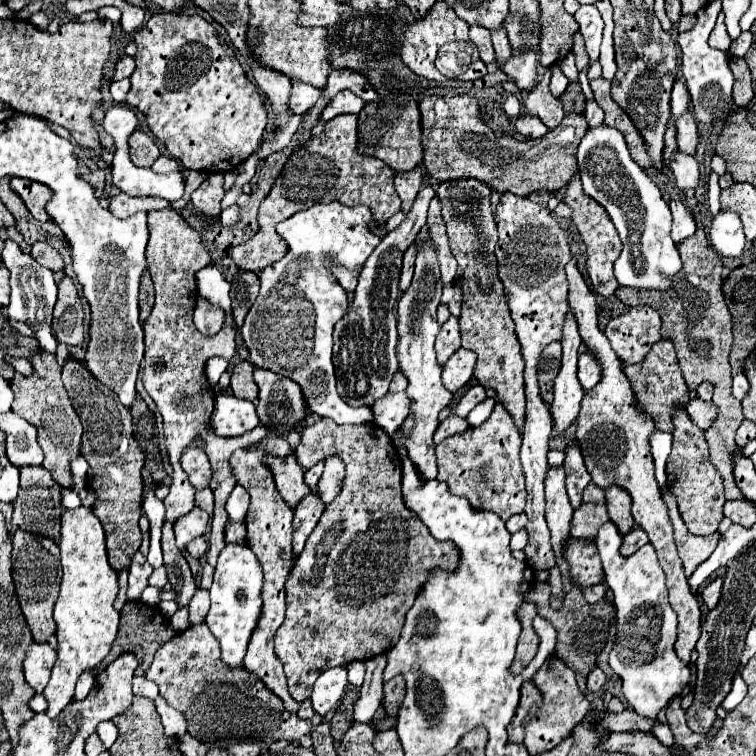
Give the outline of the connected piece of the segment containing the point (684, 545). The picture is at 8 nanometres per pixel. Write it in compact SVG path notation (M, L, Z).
M668 488L662 494L664 504L668 508L668 516L670 522L674 526L674 540L678 546L678 556L682 560L682 566L686 570L686 576L690 576L694 572L694 568L704 562L716 548L720 534L710 534L710 536L692 536L686 528L686 524L682 522L680 514L678 514L678 506L676 506L676 498L668 492Z

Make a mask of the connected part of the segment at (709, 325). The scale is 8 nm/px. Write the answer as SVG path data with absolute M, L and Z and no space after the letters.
M698 228L690 238L678 242L676 246L682 258L682 270L672 280L672 286L668 290L632 290L620 286L614 294L626 306L646 304L660 314L662 338L674 342L680 370L690 390L696 390L704 380L708 380L714 386L712 402L718 406L720 416L706 432L706 440L710 446L710 460L718 468L724 480L726 498L728 500L744 498L732 476L732 454L738 450L734 442L734 434L742 424L744 414L740 402L732 396L732 374L728 362L728 354L732 348L732 316L728 312L722 294L722 258L708 244L704 228Z

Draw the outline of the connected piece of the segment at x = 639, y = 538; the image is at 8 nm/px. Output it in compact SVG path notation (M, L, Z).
M642 528L630 530L630 532L624 536L624 540L622 540L620 554L630 556L630 554L634 554L634 552L636 552L640 546L644 546L644 544L648 544L648 536L644 534L644 530L642 530Z

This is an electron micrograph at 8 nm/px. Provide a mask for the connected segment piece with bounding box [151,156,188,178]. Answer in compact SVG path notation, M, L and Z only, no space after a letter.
M160 156L151 166L154 172L178 172L182 178L186 178L188 170L182 168L174 158L170 156Z

